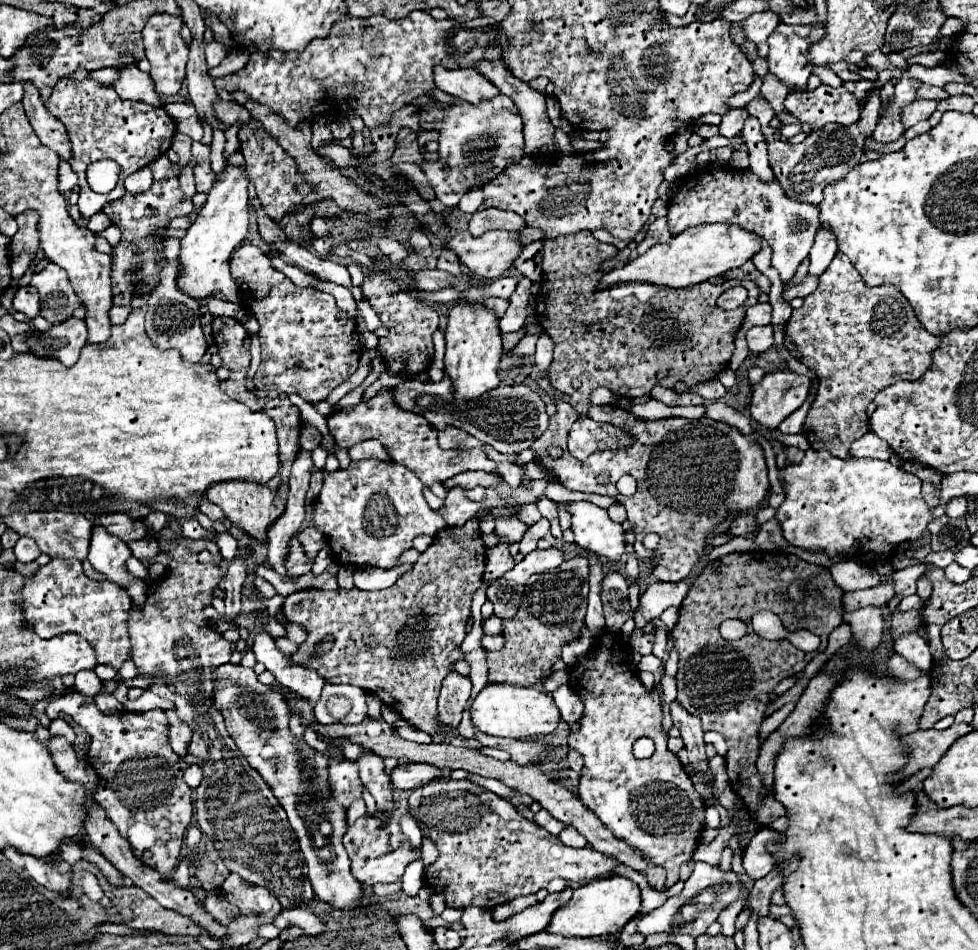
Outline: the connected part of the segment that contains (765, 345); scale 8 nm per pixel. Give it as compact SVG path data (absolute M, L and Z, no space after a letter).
M753 326L747 332L747 346L751 354L761 354L773 346L773 326Z

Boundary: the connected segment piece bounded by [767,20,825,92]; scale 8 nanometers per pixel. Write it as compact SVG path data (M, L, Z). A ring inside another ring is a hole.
M783 20L775 32L767 38L769 44L769 64L779 82L787 84L789 90L807 90L807 78L811 76L811 66L805 62L805 50L809 42L817 42L825 34L819 24L813 26L791 26Z

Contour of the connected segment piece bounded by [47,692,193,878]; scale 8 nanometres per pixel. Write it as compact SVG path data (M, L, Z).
M69 692L47 706L51 718L57 716L57 704L59 714L71 716L91 736L89 764L101 778L95 800L105 808L119 834L127 836L135 858L155 868L163 878L169 878L179 862L183 836L193 816L193 790L181 778L187 764L169 746L165 712L103 714L97 710L93 698Z

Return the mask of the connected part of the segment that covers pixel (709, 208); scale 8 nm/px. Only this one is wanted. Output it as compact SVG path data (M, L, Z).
M717 164L701 166L677 182L677 194L669 202L667 220L671 234L681 234L685 228L701 226L705 222L729 222L763 236L773 250L771 264L783 282L789 282L797 266L807 258L813 238L819 230L817 206L793 202L785 196L775 180L771 184L765 184L751 172Z

